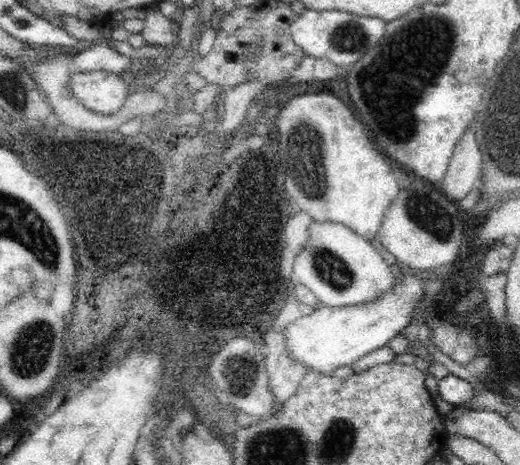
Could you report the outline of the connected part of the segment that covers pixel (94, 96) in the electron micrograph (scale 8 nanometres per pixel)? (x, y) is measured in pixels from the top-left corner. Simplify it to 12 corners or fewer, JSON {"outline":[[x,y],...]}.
{"outline":[[73,72],[69,89],[85,108],[119,112],[131,96],[125,78]]}

